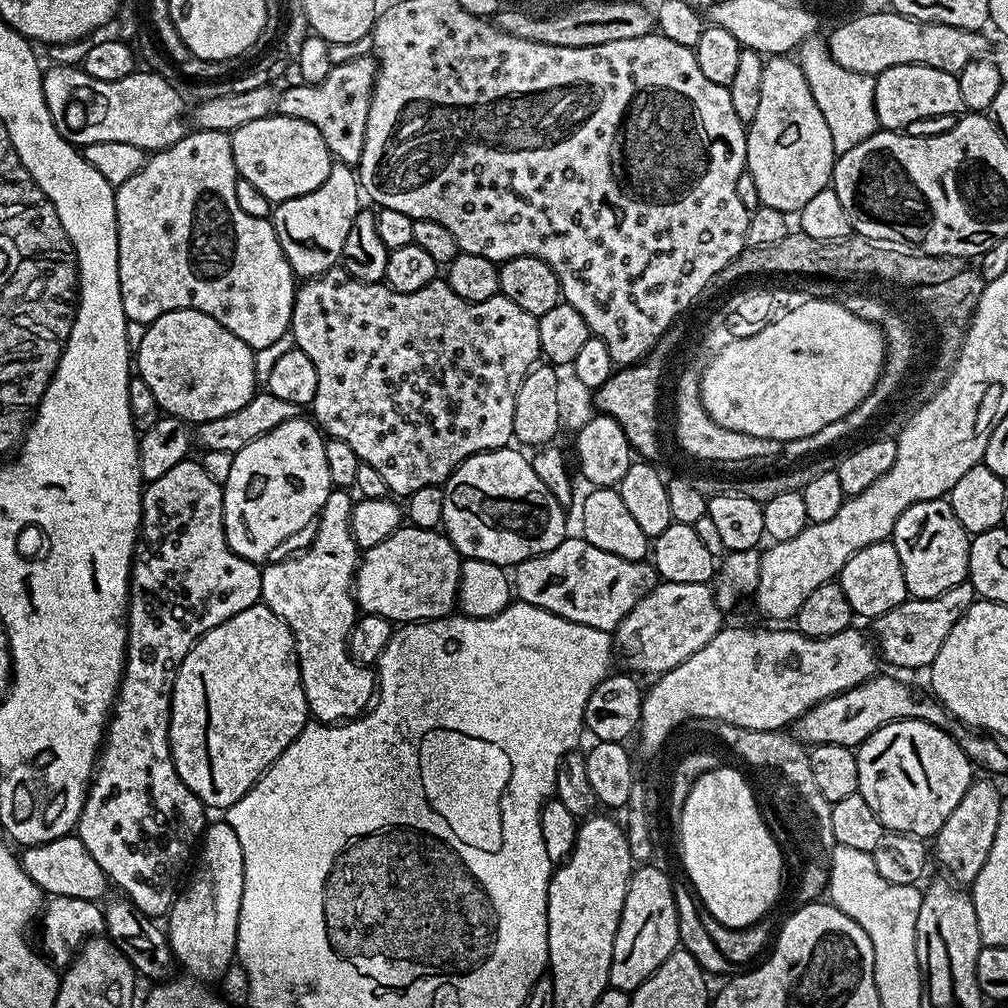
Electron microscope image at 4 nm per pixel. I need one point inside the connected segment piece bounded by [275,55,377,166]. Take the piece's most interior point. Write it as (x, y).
(337, 107)

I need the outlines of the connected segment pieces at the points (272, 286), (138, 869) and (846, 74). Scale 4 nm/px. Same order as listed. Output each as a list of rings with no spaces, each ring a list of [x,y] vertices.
[[[199,129],[189,131],[174,146],[163,148],[160,152],[151,153],[145,159],[142,170],[134,174],[134,178],[126,178],[126,182],[115,185],[116,189],[116,221],[118,222],[118,286],[122,290],[122,310],[128,320],[152,324],[162,314],[170,314],[170,310],[186,310],[193,308],[202,314],[210,314],[234,338],[242,338],[246,346],[257,350],[271,346],[282,335],[290,332],[292,327],[292,311],[296,301],[297,277],[292,275],[290,262],[286,262],[286,254],[282,254],[282,246],[278,242],[278,234],[274,234],[271,219],[254,218],[254,214],[246,214],[242,206],[238,206],[238,193],[234,190],[237,182],[234,166],[234,150],[232,138],[227,132]]]
[[[189,458],[178,462],[178,466],[174,466],[174,470],[162,474],[162,478],[151,481],[144,489],[140,539],[136,542],[136,552],[132,556],[132,584],[128,587],[128,649],[124,655],[124,676],[120,680],[120,690],[116,694],[116,703],[110,713],[108,727],[104,733],[104,743],[92,773],[92,783],[88,786],[88,797],[84,799],[80,821],[76,823],[74,829],[82,846],[86,846],[86,850],[90,850],[94,862],[98,862],[98,866],[102,866],[109,881],[115,887],[117,884],[120,887],[117,889],[127,896],[134,906],[138,906],[138,910],[142,910],[142,914],[153,918],[167,917],[168,909],[172,907],[172,902],[178,895],[178,885],[181,883],[180,875],[183,874],[184,867],[186,867],[185,872],[189,867],[194,856],[194,845],[203,837],[206,827],[206,819],[204,820],[206,806],[193,794],[190,786],[186,786],[186,782],[182,782],[182,778],[178,778],[178,770],[174,766],[172,751],[168,745],[168,727],[172,713],[172,687],[176,681],[176,675],[186,658],[186,654],[190,654],[190,650],[195,646],[197,640],[204,637],[210,630],[214,630],[214,626],[226,622],[226,618],[234,618],[234,614],[242,614],[242,610],[261,603],[261,569],[253,561],[234,554],[234,550],[230,550],[230,546],[226,542],[224,489],[221,484],[214,482],[214,478],[210,478],[210,474],[206,474],[203,463],[196,461],[195,464],[194,460]]]
[[[820,34],[810,36],[800,43],[798,63],[802,74],[806,74],[814,102],[818,102],[818,110],[822,110],[822,118],[826,118],[826,127],[830,129],[836,153],[850,150],[858,146],[858,142],[866,142],[866,138],[878,131],[880,123],[874,106],[876,82],[873,77],[846,70],[846,66],[838,66],[830,54],[827,39]]]

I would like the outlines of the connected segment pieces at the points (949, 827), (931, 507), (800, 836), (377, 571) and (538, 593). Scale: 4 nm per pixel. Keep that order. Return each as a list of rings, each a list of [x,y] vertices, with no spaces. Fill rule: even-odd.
[[[973,779],[971,786],[962,794],[958,806],[950,818],[942,826],[942,830],[934,837],[934,860],[945,868],[947,875],[957,885],[968,886],[978,878],[982,866],[986,866],[986,858],[990,854],[990,846],[994,846],[994,834],[998,830],[998,814],[1002,797],[1000,792],[988,780]]]
[[[947,499],[923,500],[910,506],[910,510],[898,518],[890,542],[894,550],[898,550],[898,562],[902,562],[902,578],[906,578],[906,590],[911,599],[938,598],[938,594],[946,594],[946,590],[967,581],[970,533],[964,529],[962,522],[958,522],[958,518],[954,518],[954,510],[948,505]]]
[[[744,760],[742,764],[756,796],[756,805],[790,869],[790,880],[792,876],[796,883],[797,901],[819,901],[828,887],[832,852],[837,845],[830,826],[832,805],[822,798],[816,783],[812,788],[800,788],[800,784],[796,784],[784,768],[776,768],[776,764],[756,764],[756,760]]]
[[[402,526],[386,542],[363,549],[354,581],[357,609],[391,620],[396,626],[449,615],[458,604],[461,563],[460,553],[443,531]]]
[[[569,535],[561,544],[554,546],[554,550],[538,554],[534,558],[526,558],[526,562],[515,565],[511,569],[510,579],[511,591],[519,603],[538,606],[550,614],[558,614],[558,618],[566,618],[582,626],[594,626],[594,630],[609,634],[615,633],[622,618],[626,618],[626,614],[634,610],[636,603],[658,583],[656,569],[651,563],[618,558],[618,554],[606,554],[606,550],[590,546],[590,542],[586,542],[579,535]]]

